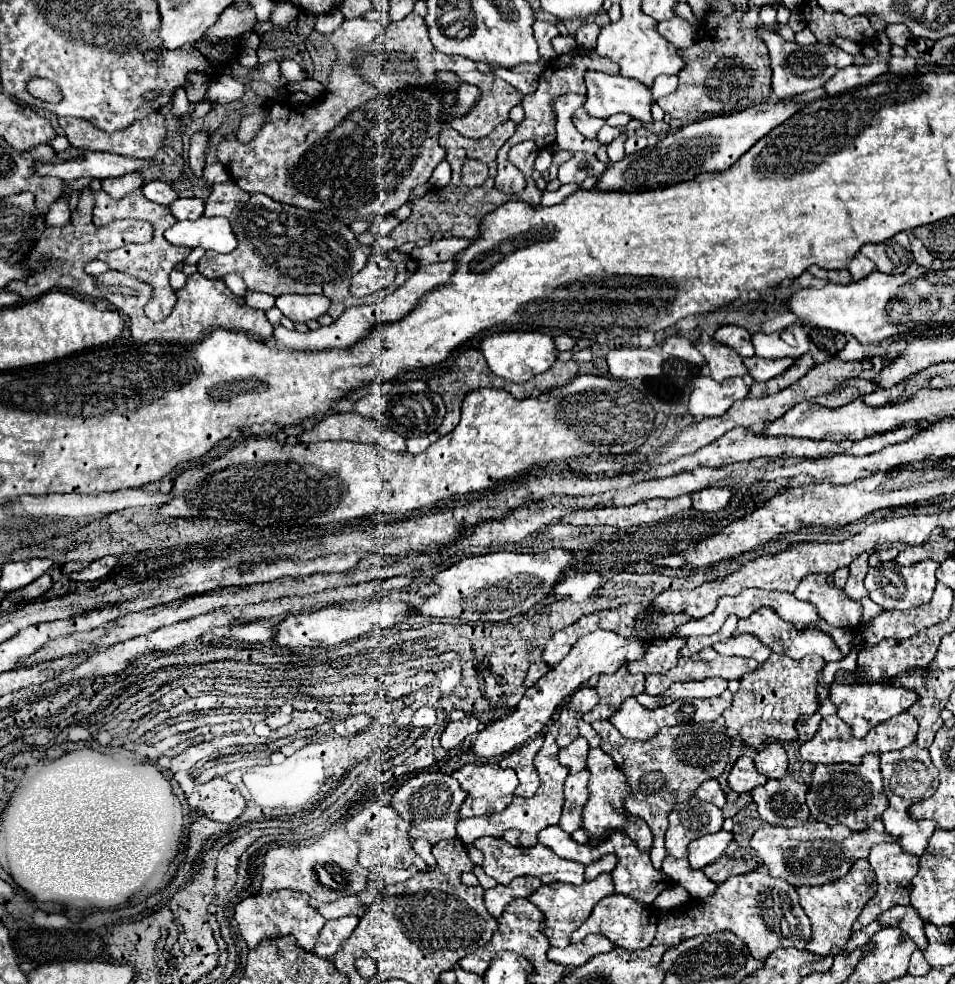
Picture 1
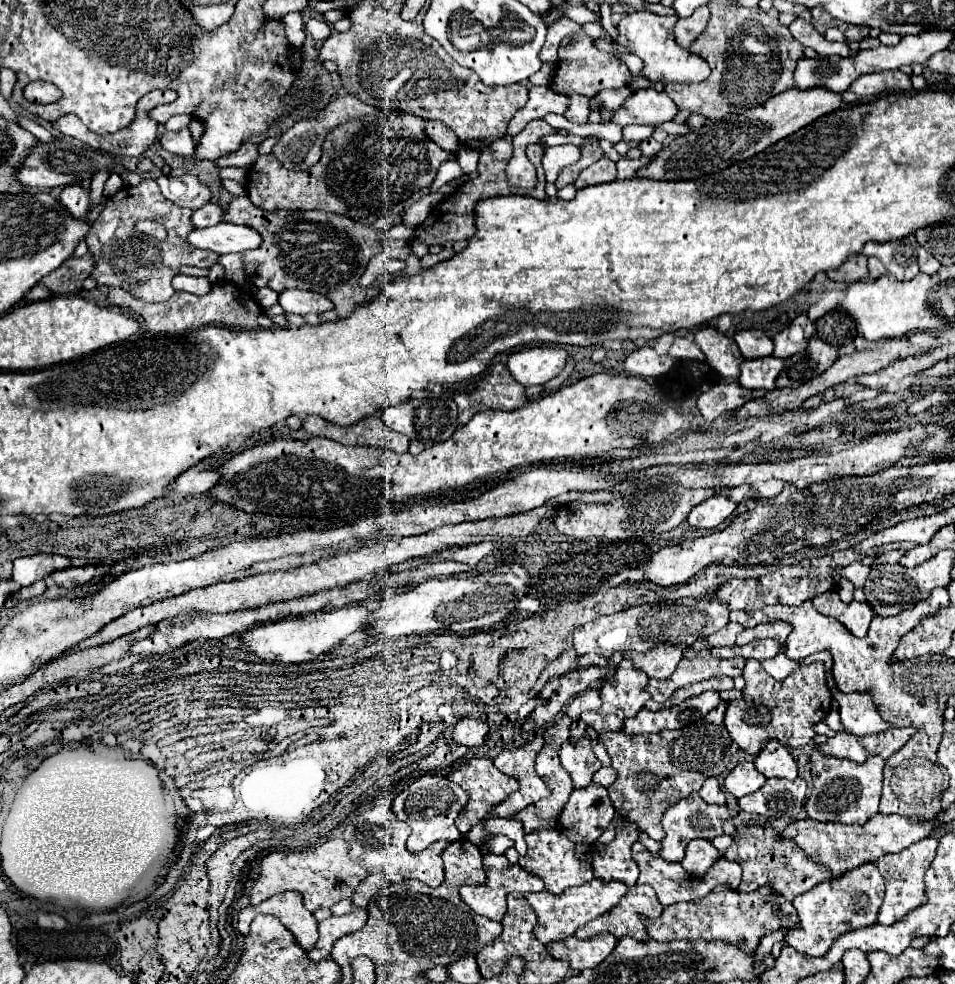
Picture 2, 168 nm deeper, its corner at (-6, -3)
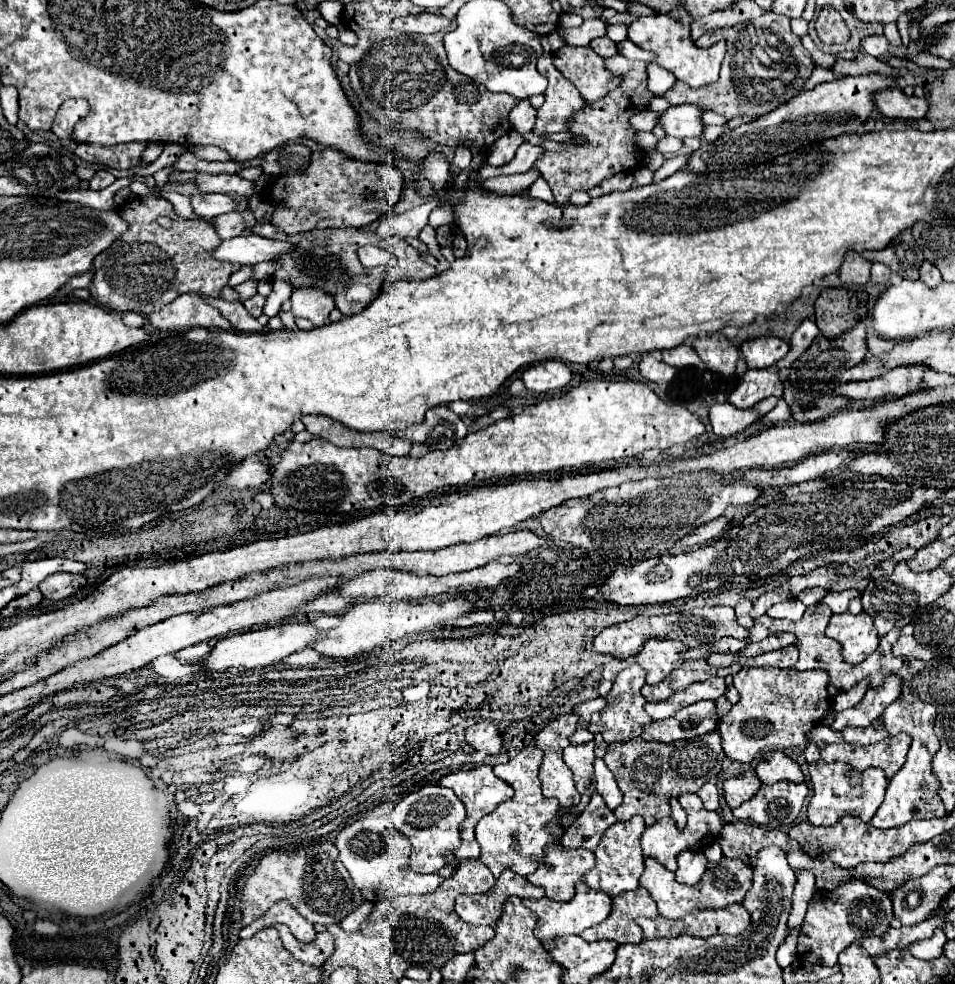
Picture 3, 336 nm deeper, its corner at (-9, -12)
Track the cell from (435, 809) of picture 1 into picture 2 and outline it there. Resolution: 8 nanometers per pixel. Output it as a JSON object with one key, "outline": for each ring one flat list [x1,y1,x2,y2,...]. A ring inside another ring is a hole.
{"outline":[[425,774,419,780,415,780,409,788,405,788,395,800,393,800,393,812,399,820,407,822,411,826,411,836,407,840,409,852,421,852,429,844,437,840,459,840,461,832,455,826,455,818,467,804,467,792,459,788,459,784,451,784,445,776,437,774]]}

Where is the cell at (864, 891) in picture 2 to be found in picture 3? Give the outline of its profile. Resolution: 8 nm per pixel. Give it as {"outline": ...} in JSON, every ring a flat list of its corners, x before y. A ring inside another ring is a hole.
{"outline":[[848,881,834,891,818,891,808,903,808,913,798,937,798,957,810,963,832,967,838,963,838,953,844,951,852,941,886,933,892,919,894,913,890,897,864,881]]}

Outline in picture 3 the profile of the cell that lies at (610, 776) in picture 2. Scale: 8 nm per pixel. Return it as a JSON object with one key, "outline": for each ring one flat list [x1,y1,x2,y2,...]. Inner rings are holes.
{"outline":[[604,759,594,761,594,775,596,775,596,789,604,797,608,808,614,810,620,806,623,801,623,795,616,785,616,779,612,771,604,765]]}

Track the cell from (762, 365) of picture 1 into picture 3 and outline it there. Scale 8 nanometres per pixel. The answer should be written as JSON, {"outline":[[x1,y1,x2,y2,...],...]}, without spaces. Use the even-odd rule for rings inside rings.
{"outline":[[774,367,748,369,740,385,728,395,728,403,738,409,750,409,766,397,782,397,784,385]]}

